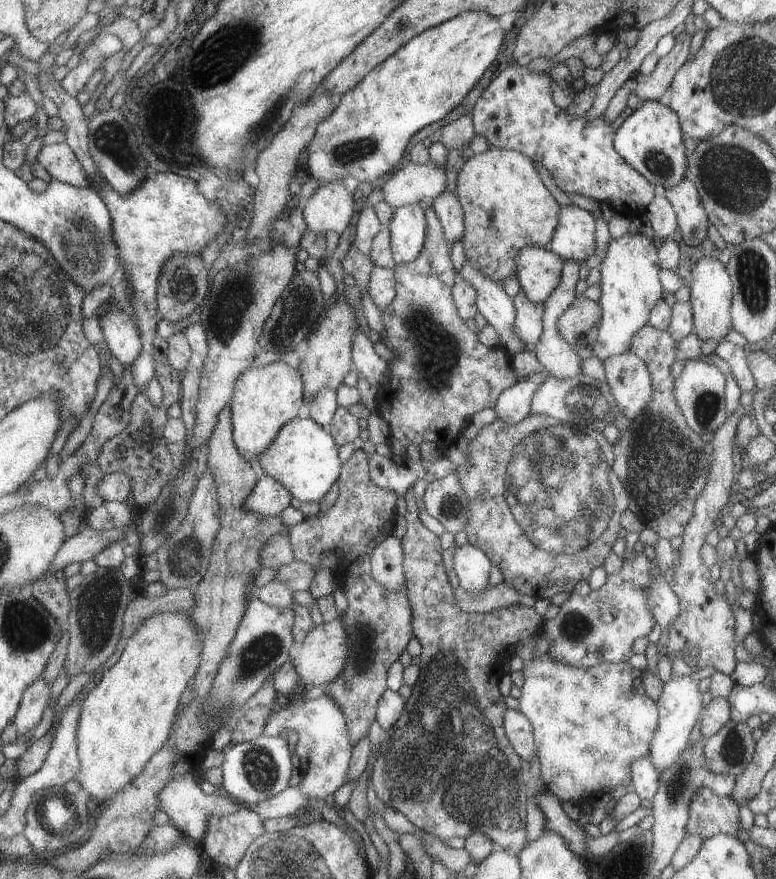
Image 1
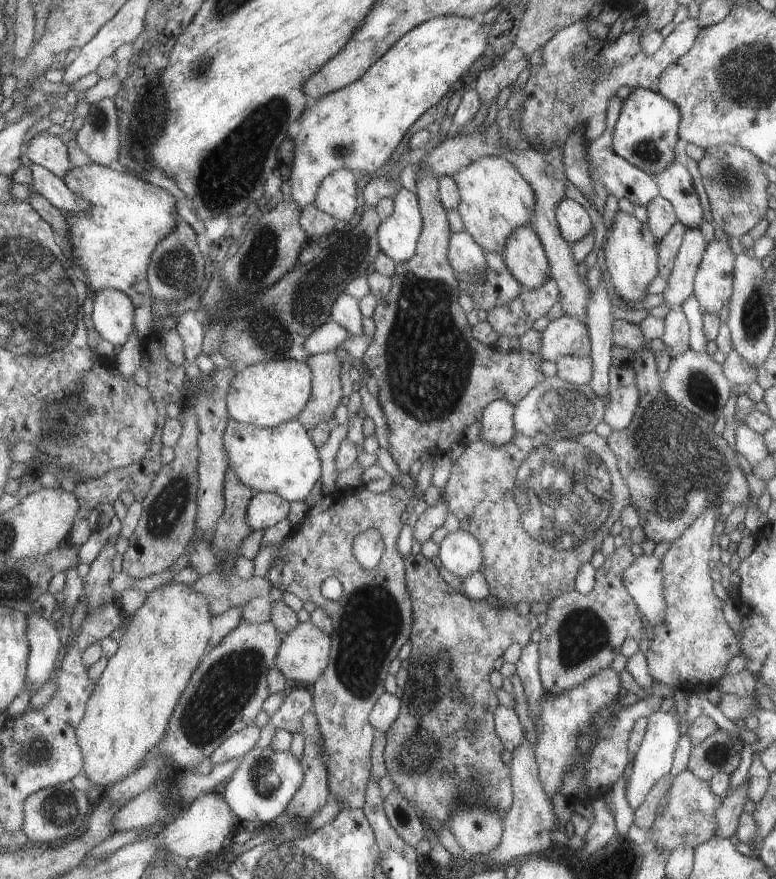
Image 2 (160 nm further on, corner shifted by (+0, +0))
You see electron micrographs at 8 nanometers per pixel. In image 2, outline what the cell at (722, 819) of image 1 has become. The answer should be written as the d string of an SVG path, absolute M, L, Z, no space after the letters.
M685 769L672 778L668 793L667 804L663 806L661 814L655 815L655 820L648 829L651 830L652 844L659 844L671 852L681 844L693 847L701 845L716 834L716 810L720 809L723 799L713 794L708 780L699 779Z

